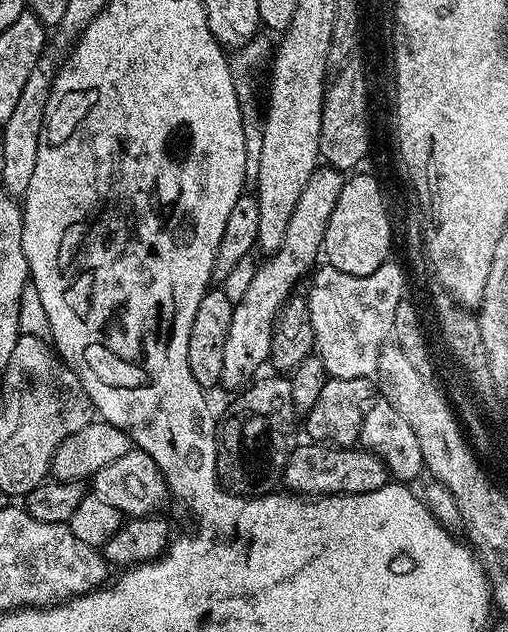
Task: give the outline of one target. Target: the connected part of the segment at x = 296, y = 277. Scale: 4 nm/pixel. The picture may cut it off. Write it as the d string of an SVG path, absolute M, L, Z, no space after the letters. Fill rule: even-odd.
M319 165L312 177L308 177L308 185L304 185L304 193L300 193L300 201L296 201L292 221L288 221L288 230L284 233L281 249L267 254L263 258L266 260L258 263L256 277L252 277L244 297L240 297L240 301L234 305L228 341L224 341L224 369L221 381L223 388L241 388L255 374L253 371L262 362L265 364L269 360L274 319L291 297L295 290L293 287L306 274L307 278L315 270L319 262L317 259L320 259L324 251L322 242L326 236L328 221L332 217L332 209L336 209L336 200L340 198L343 182L343 172L329 165Z

